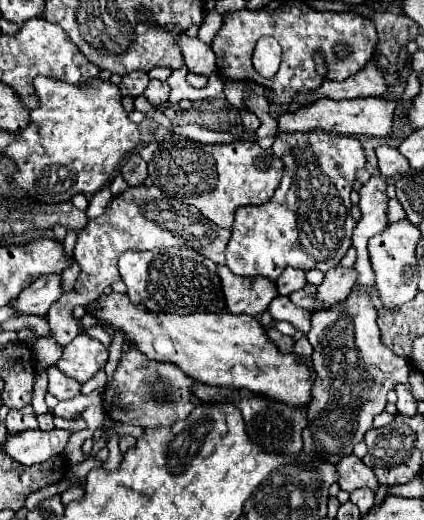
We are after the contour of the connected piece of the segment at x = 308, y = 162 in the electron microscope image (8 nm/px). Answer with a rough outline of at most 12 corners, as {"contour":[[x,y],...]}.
{"contour":[[277,135],[273,199],[239,207],[227,267],[275,281],[351,247],[361,139]]}

